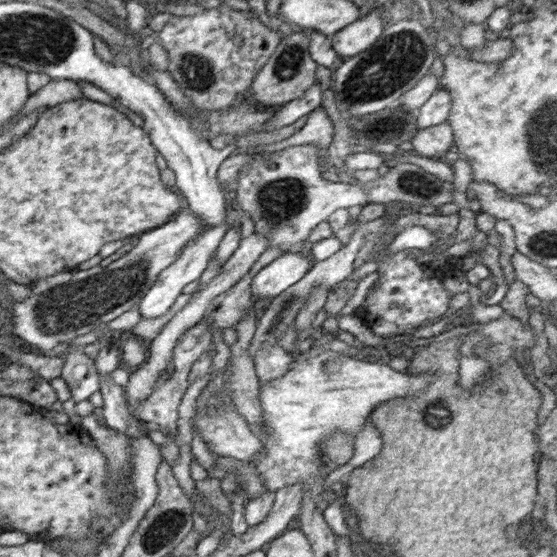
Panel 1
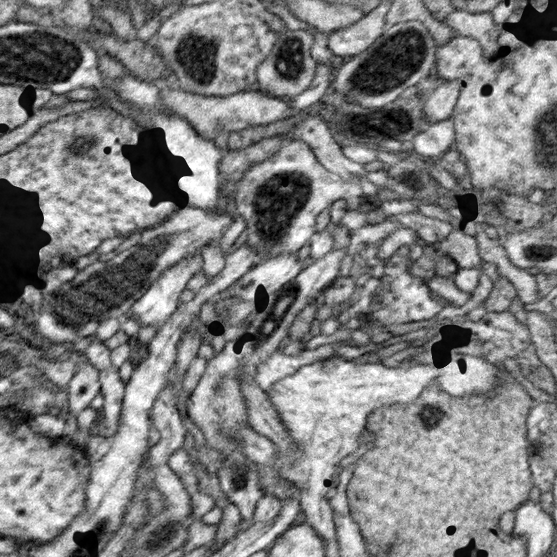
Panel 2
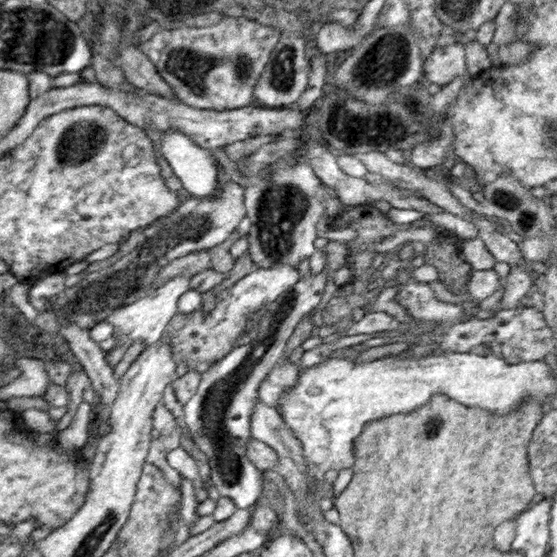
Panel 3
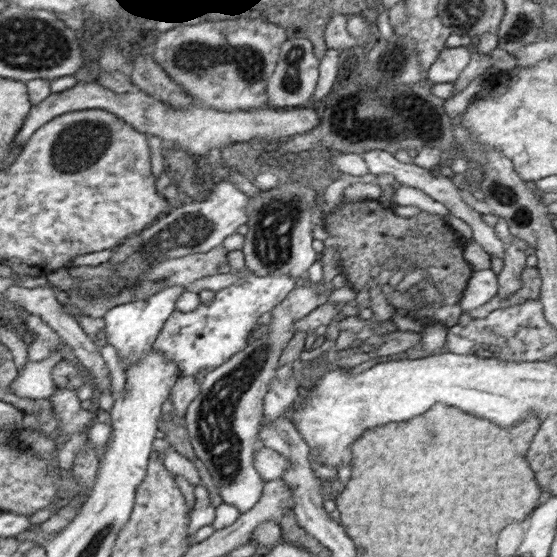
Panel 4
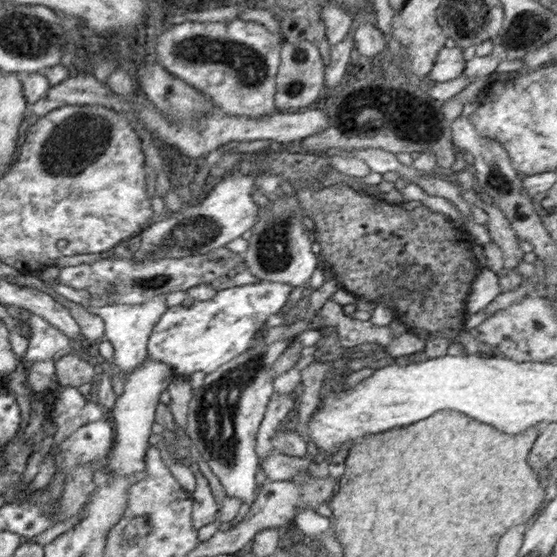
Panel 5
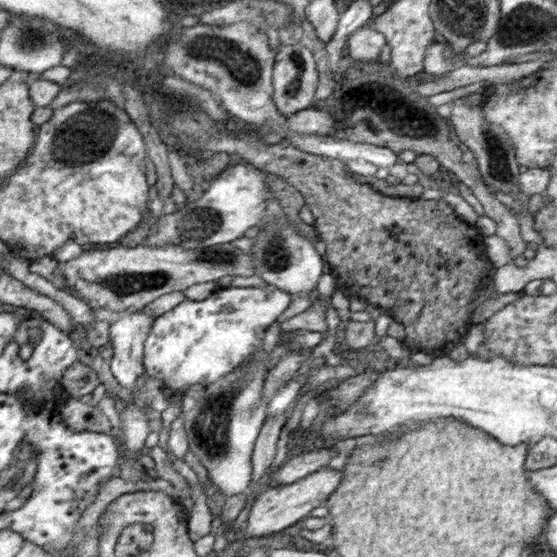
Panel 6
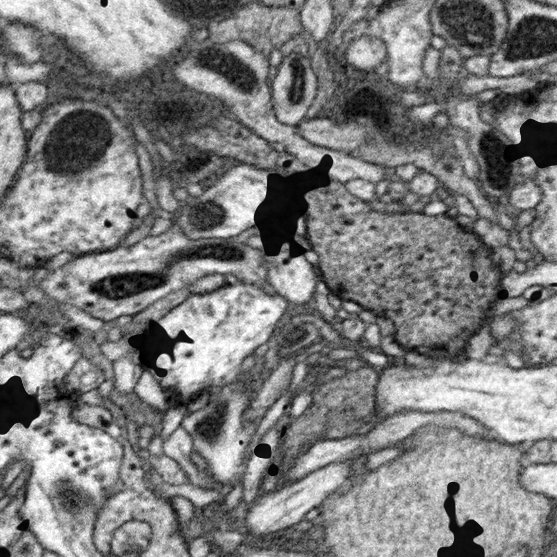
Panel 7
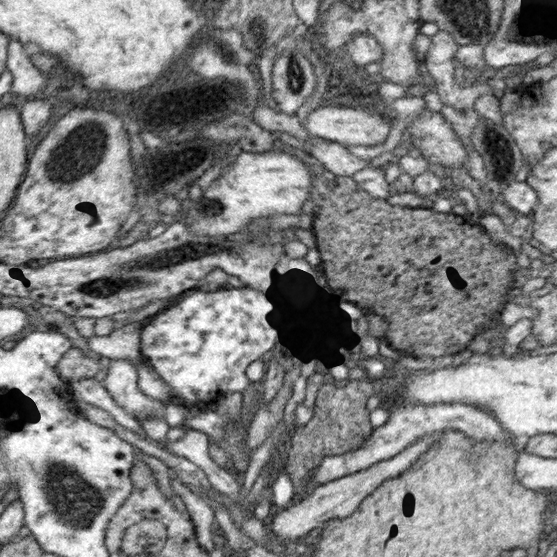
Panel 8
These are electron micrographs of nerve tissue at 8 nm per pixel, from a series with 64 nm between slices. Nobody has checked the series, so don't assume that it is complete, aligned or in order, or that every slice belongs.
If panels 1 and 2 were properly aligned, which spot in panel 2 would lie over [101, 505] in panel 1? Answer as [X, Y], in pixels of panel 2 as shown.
[89, 514]

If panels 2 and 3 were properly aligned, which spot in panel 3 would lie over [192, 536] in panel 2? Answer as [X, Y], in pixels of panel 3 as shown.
[189, 525]

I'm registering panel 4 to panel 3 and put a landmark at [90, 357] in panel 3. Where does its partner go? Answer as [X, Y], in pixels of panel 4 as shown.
[89, 357]

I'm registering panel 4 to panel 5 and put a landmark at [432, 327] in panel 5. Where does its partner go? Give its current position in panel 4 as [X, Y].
[429, 326]

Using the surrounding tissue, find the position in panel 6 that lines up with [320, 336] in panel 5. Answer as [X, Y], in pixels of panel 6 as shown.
[327, 338]

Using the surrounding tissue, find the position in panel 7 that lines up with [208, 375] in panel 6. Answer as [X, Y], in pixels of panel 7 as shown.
[215, 372]

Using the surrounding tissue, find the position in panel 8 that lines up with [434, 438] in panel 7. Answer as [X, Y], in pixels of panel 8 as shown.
[434, 439]

